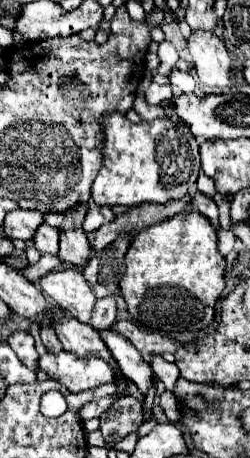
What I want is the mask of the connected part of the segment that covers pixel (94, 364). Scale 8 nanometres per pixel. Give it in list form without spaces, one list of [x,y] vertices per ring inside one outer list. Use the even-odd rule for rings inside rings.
[[[68,351],[58,355],[44,353],[40,357],[40,371],[60,379],[72,393],[100,387],[104,383],[116,383],[118,373],[100,357],[76,357]]]

